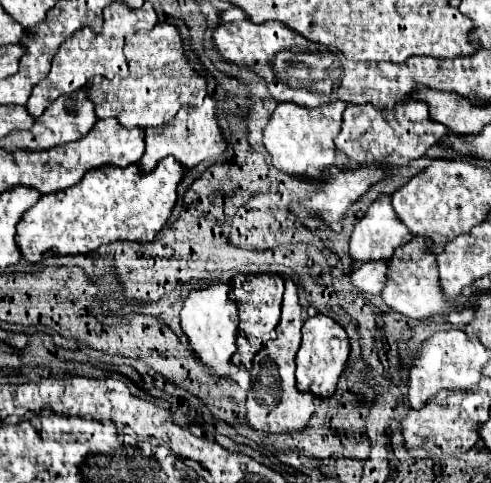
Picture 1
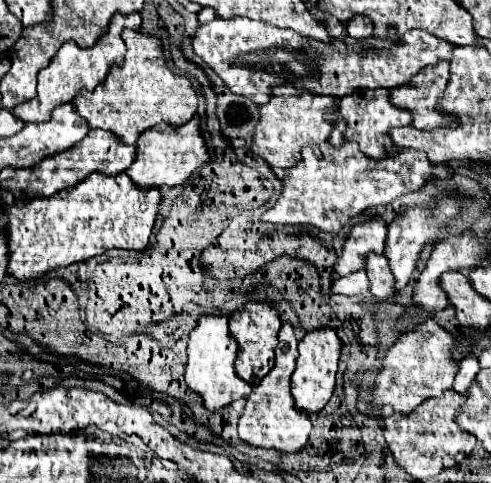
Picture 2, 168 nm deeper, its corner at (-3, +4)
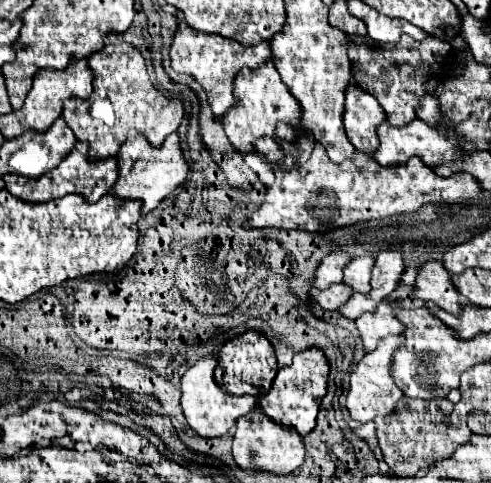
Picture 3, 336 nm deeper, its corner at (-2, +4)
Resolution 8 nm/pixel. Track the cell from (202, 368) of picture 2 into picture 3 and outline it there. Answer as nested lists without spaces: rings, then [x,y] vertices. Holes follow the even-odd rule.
[[[217,351],[201,357],[193,367],[189,367],[181,377],[181,407],[187,417],[189,427],[201,437],[221,437],[229,431],[231,423],[245,415],[255,403],[257,397],[251,395],[227,395],[219,383],[215,383],[215,367],[217,367]]]

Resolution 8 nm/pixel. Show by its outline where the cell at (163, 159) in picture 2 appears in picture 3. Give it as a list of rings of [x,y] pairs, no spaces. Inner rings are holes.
[[[131,133],[127,137],[127,143],[123,143],[123,147],[119,149],[117,159],[119,159],[119,179],[113,185],[113,193],[121,199],[141,199],[143,213],[155,209],[179,185],[183,185],[189,173],[189,163],[183,157],[177,133],[167,135],[161,147],[151,145],[143,133]]]

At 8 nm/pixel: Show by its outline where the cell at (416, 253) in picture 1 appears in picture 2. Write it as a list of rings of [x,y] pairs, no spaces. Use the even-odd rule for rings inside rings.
[[[368,255],[368,259],[364,261],[364,269],[366,269],[366,275],[370,279],[370,293],[376,297],[376,299],[382,299],[382,301],[388,301],[388,299],[394,299],[396,293],[392,291],[392,273],[388,271],[388,261],[384,259],[384,255]]]

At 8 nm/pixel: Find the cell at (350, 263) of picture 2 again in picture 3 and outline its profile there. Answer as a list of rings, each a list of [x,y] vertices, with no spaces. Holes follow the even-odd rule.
[[[345,249],[333,251],[329,255],[323,257],[323,261],[319,263],[317,271],[315,271],[315,289],[327,289],[333,283],[343,281],[343,267],[347,267],[347,263],[353,259],[351,253],[347,253]]]

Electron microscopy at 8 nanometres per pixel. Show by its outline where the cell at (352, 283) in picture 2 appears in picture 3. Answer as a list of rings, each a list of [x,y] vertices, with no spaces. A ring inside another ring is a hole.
[[[337,283],[337,285],[331,285],[325,291],[317,291],[315,293],[315,301],[323,309],[333,311],[333,309],[339,309],[341,305],[345,305],[353,293],[355,291],[351,291],[351,287],[347,287],[347,283]]]

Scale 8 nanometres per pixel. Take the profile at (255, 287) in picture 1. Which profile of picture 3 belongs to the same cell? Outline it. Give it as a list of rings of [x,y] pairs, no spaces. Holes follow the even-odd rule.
[[[245,331],[233,339],[227,339],[219,349],[219,367],[215,379],[219,385],[233,395],[255,395],[263,397],[271,389],[271,383],[277,375],[277,359],[271,341],[259,331]]]

